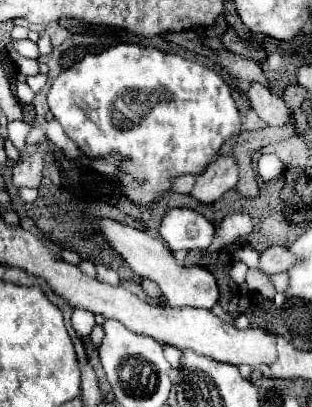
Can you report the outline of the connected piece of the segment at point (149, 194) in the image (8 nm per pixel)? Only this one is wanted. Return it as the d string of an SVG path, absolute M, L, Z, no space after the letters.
M120 43L120 45L114 45L114 47L108 47L106 51L98 53L98 55L86 55L82 57L80 61L76 61L74 65L62 69L62 73L52 81L52 87L48 91L48 107L50 111L54 113L54 117L60 121L60 125L64 127L66 135L92 159L96 157L104 157L104 155L112 155L112 153L118 153L120 157L124 157L124 161L120 161L118 165L118 171L120 171L120 177L124 177L126 183L144 183L144 187L136 187L136 189L120 189L120 195L130 199L132 203L136 203L140 209L148 209L152 207L160 197L164 197L166 193L172 191L172 179L178 177L178 175L200 175L202 171L206 171L206 167L216 159L220 147L234 135L238 135L242 131L242 125L240 125L240 113L236 109L236 103L232 99L232 93L230 93L230 87L226 85L226 81L212 69L204 67L204 65L198 65L198 63L192 63L188 59L184 59L182 55L176 55L176 53L162 53L154 47L140 47L140 45L132 45L132 43Z

